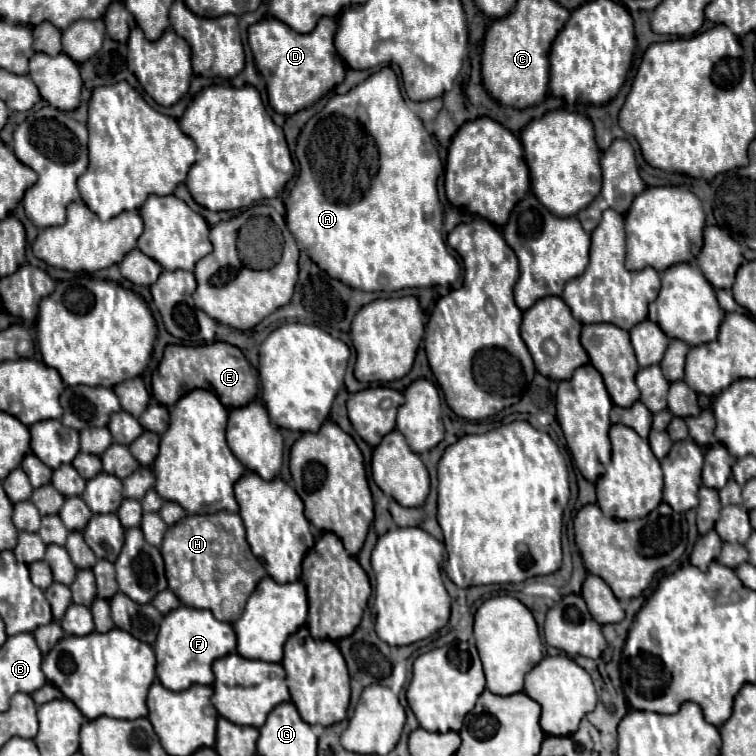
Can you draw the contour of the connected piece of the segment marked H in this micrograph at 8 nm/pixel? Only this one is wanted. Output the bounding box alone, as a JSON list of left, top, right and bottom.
[161,511,265,623]

